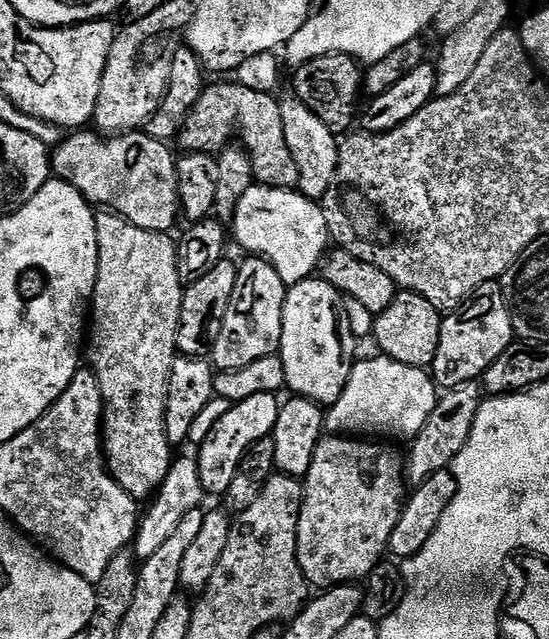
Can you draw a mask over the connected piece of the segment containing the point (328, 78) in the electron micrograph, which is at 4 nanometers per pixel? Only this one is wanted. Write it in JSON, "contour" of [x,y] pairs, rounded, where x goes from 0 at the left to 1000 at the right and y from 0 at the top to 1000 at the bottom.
{"contour":[[[636,85],[581,88],[559,100],[539,105],[536,116],[541,117],[534,122],[532,146],[546,153],[552,163],[559,163],[559,169],[566,169],[566,175],[574,175],[574,182],[581,182],[581,188],[588,188],[588,194],[596,194],[596,200],[603,200],[607,210],[616,213],[627,211],[638,202],[634,197],[641,191],[645,196],[647,186],[652,183],[654,166],[650,172],[650,152],[659,152],[661,147],[661,110],[650,92]]]}

